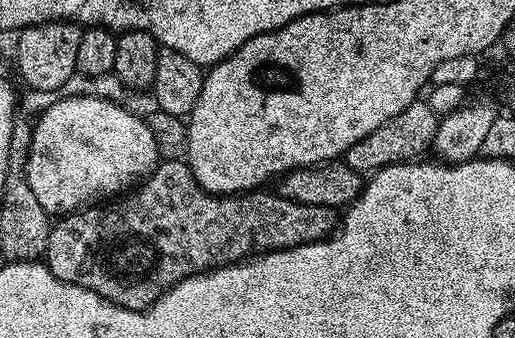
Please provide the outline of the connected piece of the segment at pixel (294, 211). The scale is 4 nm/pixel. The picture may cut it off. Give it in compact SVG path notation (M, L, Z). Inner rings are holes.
M185 160L162 161L136 190L137 194L130 193L58 217L52 223L43 255L45 265L59 280L94 290L101 298L128 310L145 310L148 306L154 306L176 282L193 274L203 274L207 270L216 270L218 266L227 266L230 262L268 254L270 250L286 250L308 242L320 242L339 226L336 209L297 203L281 198L276 192L207 192L197 183Z

